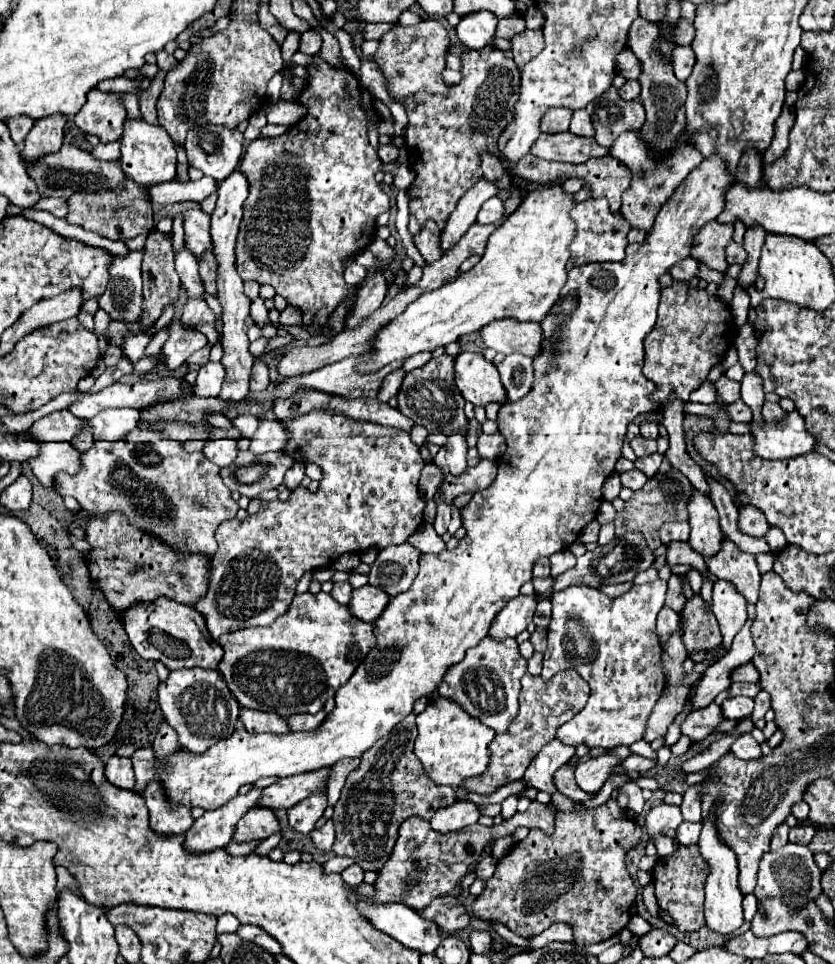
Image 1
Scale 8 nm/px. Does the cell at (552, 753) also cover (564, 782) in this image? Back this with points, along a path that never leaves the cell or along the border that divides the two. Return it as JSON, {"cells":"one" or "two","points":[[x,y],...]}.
{"cells":"two","points":[[556,791],[556,788],[554,787],[552,781],[553,774],[555,774],[555,772],[561,766],[563,766],[563,764],[569,763]]}

